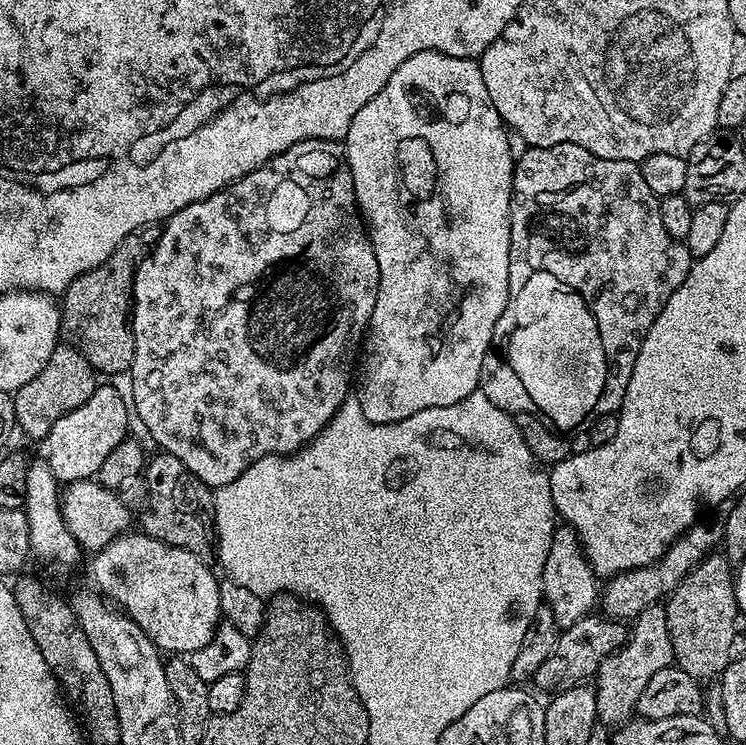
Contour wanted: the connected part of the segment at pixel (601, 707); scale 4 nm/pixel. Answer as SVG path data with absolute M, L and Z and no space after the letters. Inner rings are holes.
M663 607L643 608L630 624L628 639L616 652L604 657L594 677L596 689L596 719L601 725L621 726L633 719L636 703L646 690L646 682L658 674L658 670L673 667L672 643L670 630L666 626L666 613Z

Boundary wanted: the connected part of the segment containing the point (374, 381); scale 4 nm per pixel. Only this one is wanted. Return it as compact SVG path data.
M419 52L390 74L386 86L350 122L346 137L346 159L352 171L356 206L364 221L374 258L378 262L378 294L372 317L368 319L366 335L362 341L362 355L358 360L358 399L362 414L375 424L393 424L418 414L418 410L430 410L434 406L454 406L480 387L482 362L492 344L494 326L502 318L502 310L508 301L508 271L510 270L510 202L512 201L512 169L514 161L507 146L506 125L498 110L486 94L486 82L482 82L482 70L476 60L454 58L441 52Z

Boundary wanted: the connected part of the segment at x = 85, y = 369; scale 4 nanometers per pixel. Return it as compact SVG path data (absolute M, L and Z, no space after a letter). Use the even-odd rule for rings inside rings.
M67 342L57 343L54 354L50 354L50 362L46 362L40 373L13 395L17 429L36 442L43 441L50 434L50 426L54 426L62 414L78 410L78 406L82 406L82 402L94 394L97 386L98 373L90 366L90 362L86 362L81 352Z

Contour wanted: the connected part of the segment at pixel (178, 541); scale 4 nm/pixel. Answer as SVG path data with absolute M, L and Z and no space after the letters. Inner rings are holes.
M163 450L155 454L157 456L147 461L142 473L148 491L144 507L138 512L138 524L141 524L139 527L143 535L186 550L199 560L211 561L211 556L213 559L218 552L213 489L207 488L197 476L190 474L190 470L186 470L174 454Z

